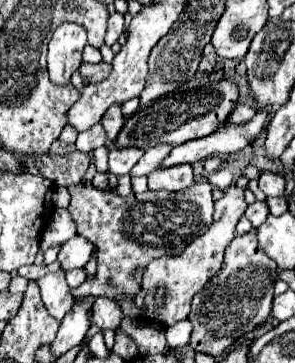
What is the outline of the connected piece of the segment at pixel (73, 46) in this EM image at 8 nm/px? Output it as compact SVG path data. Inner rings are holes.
M65 22L53 32L47 54L47 68L51 82L59 86L69 84L71 74L81 66L81 52L85 44L87 44L87 32L79 24Z

